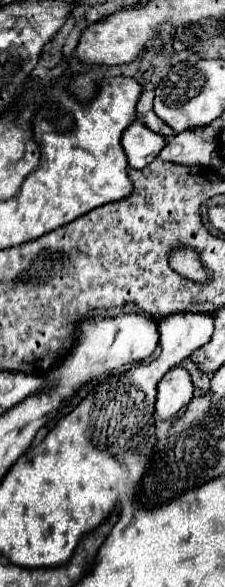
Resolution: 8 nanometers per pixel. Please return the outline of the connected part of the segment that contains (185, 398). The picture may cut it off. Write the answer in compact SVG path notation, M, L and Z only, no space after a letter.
M184 367L170 369L162 381L158 383L158 401L156 401L156 415L160 419L170 419L176 415L184 405L192 399L192 377L190 371Z

